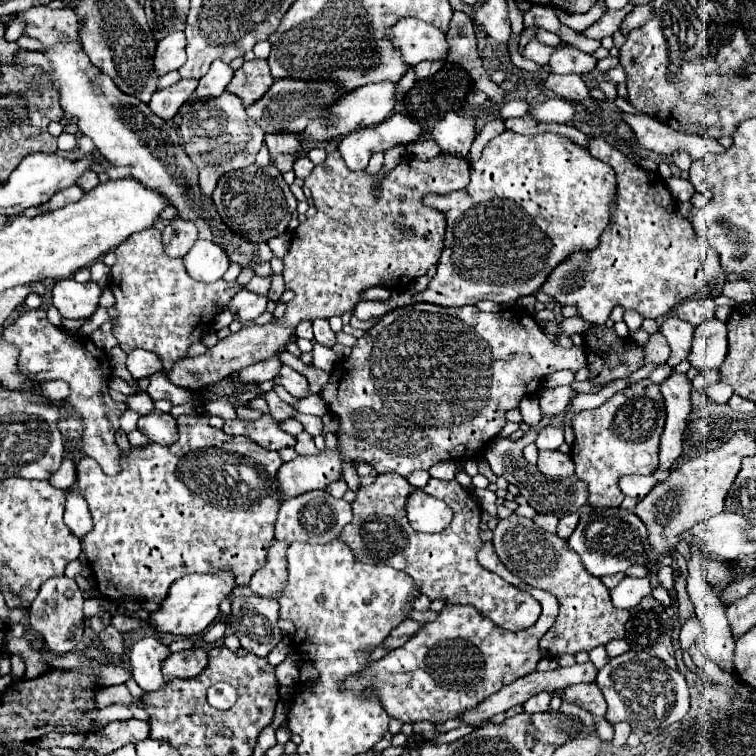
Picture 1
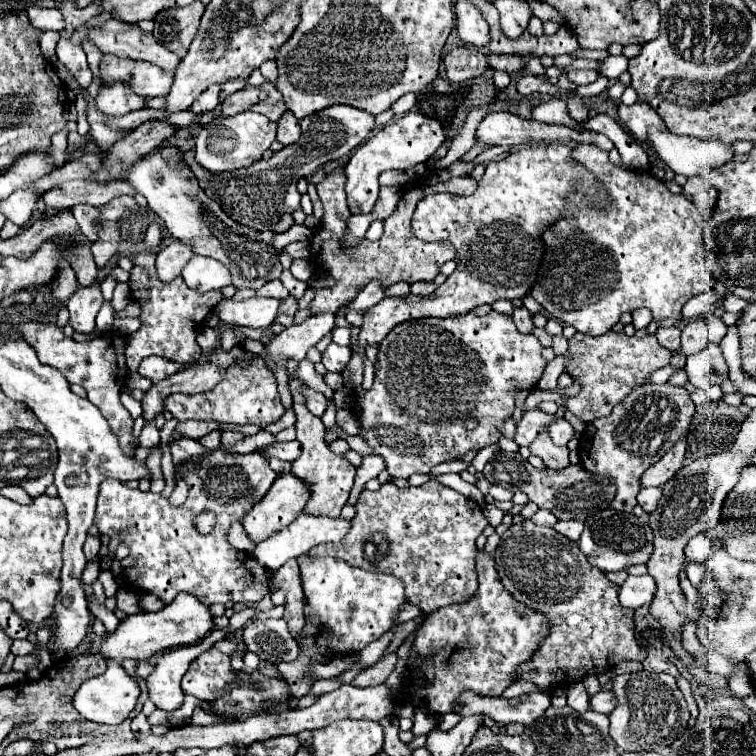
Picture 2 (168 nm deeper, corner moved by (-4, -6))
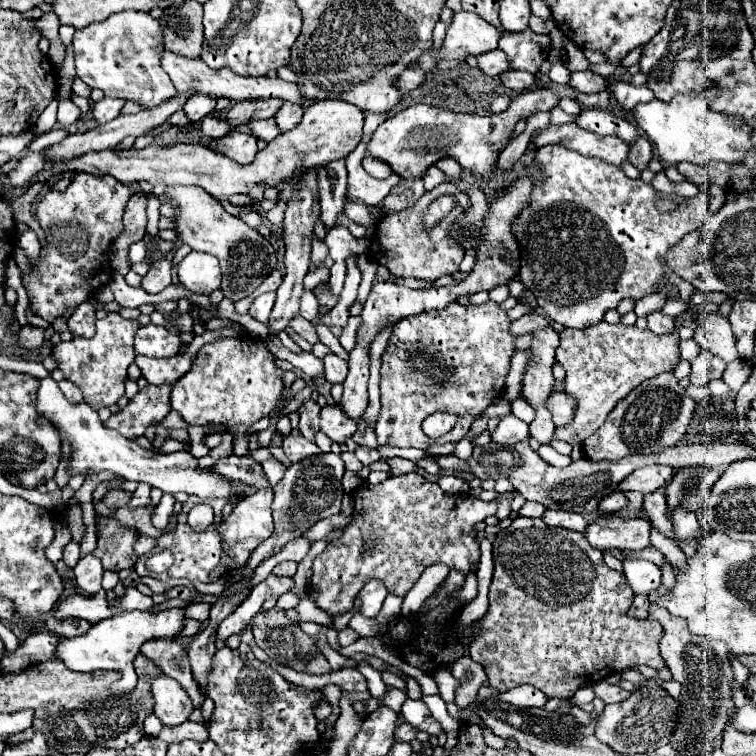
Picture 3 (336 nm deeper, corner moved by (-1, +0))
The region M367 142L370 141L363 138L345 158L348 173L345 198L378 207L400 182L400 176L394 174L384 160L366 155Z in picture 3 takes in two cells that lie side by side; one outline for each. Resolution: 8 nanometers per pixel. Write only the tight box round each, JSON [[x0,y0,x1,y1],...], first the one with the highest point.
[[345,138,400,207],[362,155,393,179]]

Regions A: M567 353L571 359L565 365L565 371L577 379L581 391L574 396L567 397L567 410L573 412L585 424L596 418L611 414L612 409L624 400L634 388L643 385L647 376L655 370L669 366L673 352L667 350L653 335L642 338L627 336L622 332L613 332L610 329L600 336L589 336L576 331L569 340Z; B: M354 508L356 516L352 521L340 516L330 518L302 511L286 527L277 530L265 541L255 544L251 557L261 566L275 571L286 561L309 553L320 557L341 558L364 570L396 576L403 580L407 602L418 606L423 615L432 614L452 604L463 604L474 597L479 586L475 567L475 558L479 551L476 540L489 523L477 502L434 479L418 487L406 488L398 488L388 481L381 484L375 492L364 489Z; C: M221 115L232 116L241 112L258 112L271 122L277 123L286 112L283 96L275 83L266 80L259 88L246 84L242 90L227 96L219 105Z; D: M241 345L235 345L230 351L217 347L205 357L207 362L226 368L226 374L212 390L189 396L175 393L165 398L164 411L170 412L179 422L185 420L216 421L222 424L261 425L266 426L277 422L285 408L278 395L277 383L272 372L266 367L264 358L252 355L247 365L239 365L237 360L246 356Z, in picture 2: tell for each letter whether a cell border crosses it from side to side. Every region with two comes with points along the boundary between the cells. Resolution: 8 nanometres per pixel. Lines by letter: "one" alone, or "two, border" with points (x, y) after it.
A: one
B: two, border (352, 521), (349, 530), (338, 541), (320, 543), (315, 545), (309, 552)
C: one
D: one

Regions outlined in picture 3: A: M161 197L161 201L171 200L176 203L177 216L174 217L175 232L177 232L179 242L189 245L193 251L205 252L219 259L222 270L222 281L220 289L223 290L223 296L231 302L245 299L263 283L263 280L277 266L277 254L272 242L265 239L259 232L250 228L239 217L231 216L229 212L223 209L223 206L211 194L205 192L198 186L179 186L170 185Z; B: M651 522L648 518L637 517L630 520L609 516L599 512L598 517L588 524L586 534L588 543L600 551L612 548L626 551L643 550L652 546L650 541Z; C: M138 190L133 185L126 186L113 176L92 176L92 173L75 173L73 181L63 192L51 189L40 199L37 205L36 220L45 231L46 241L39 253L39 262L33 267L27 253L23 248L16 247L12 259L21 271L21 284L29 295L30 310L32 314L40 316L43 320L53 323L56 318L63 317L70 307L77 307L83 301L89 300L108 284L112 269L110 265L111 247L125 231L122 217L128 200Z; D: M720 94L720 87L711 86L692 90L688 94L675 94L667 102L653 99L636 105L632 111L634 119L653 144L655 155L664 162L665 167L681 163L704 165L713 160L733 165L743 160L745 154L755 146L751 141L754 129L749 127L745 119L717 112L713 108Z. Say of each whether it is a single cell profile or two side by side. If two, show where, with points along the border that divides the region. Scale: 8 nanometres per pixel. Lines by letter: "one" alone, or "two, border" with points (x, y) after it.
A: one
B: one
C: one
D: one

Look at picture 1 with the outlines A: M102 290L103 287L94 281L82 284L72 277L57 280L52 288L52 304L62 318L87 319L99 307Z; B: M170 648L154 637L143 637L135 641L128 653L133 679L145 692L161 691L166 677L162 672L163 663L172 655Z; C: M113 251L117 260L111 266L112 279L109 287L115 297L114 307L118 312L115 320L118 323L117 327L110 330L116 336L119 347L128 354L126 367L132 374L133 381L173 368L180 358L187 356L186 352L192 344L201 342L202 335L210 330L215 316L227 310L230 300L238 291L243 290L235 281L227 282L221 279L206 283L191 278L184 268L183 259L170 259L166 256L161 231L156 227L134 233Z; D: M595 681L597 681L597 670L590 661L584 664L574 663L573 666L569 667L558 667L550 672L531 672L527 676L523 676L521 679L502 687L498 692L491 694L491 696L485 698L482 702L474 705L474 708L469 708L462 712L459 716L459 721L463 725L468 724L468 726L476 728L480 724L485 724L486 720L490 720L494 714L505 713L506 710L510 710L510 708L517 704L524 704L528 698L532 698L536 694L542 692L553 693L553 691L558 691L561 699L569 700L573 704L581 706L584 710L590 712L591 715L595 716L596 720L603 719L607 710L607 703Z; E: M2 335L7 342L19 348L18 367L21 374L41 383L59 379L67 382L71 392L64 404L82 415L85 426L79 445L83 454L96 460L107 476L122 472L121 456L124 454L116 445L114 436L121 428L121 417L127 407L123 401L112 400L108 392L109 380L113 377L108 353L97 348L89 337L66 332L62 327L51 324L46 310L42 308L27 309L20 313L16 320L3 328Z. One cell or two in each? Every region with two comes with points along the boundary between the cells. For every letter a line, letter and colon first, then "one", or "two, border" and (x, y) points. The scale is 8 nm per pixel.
A: one
B: one
C: two, border (128, 354), (136, 347), (152, 351), (162, 362), (163, 370)
D: two, border (594, 682), (585, 681), (568, 685), (559, 693)
E: one

